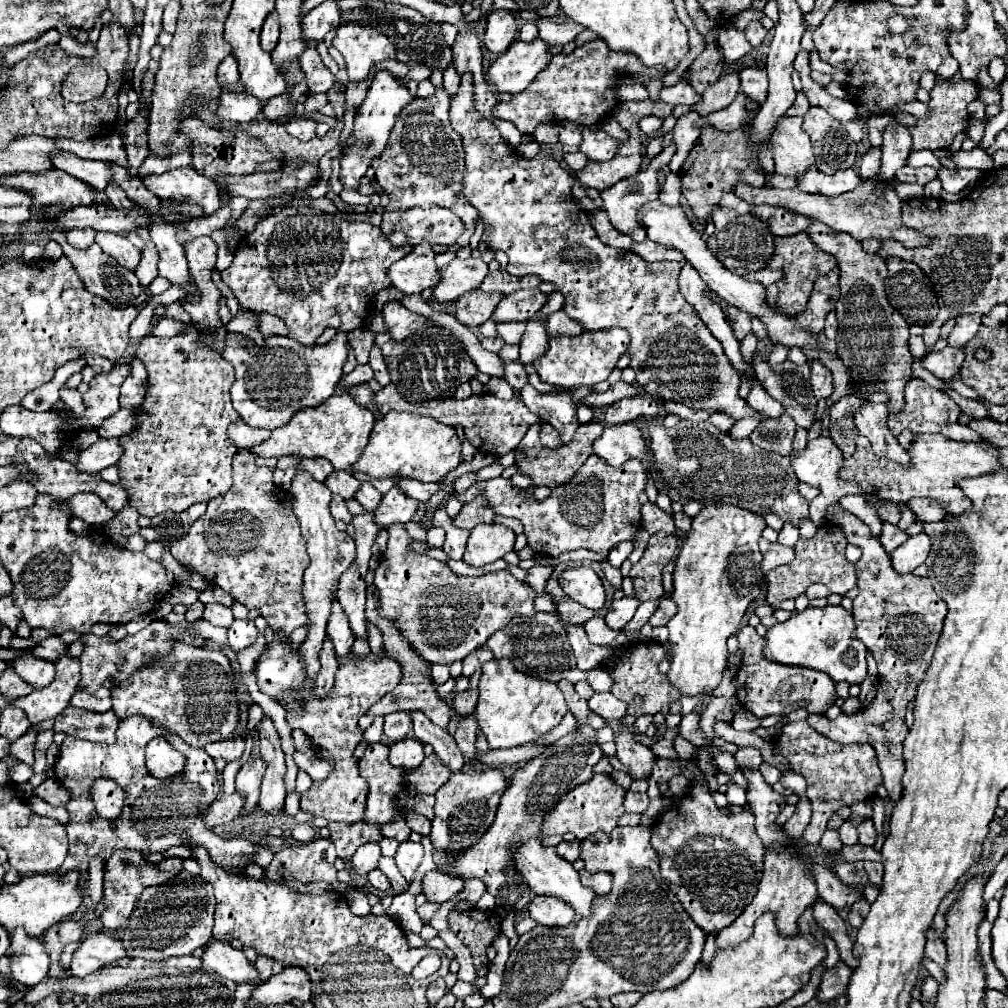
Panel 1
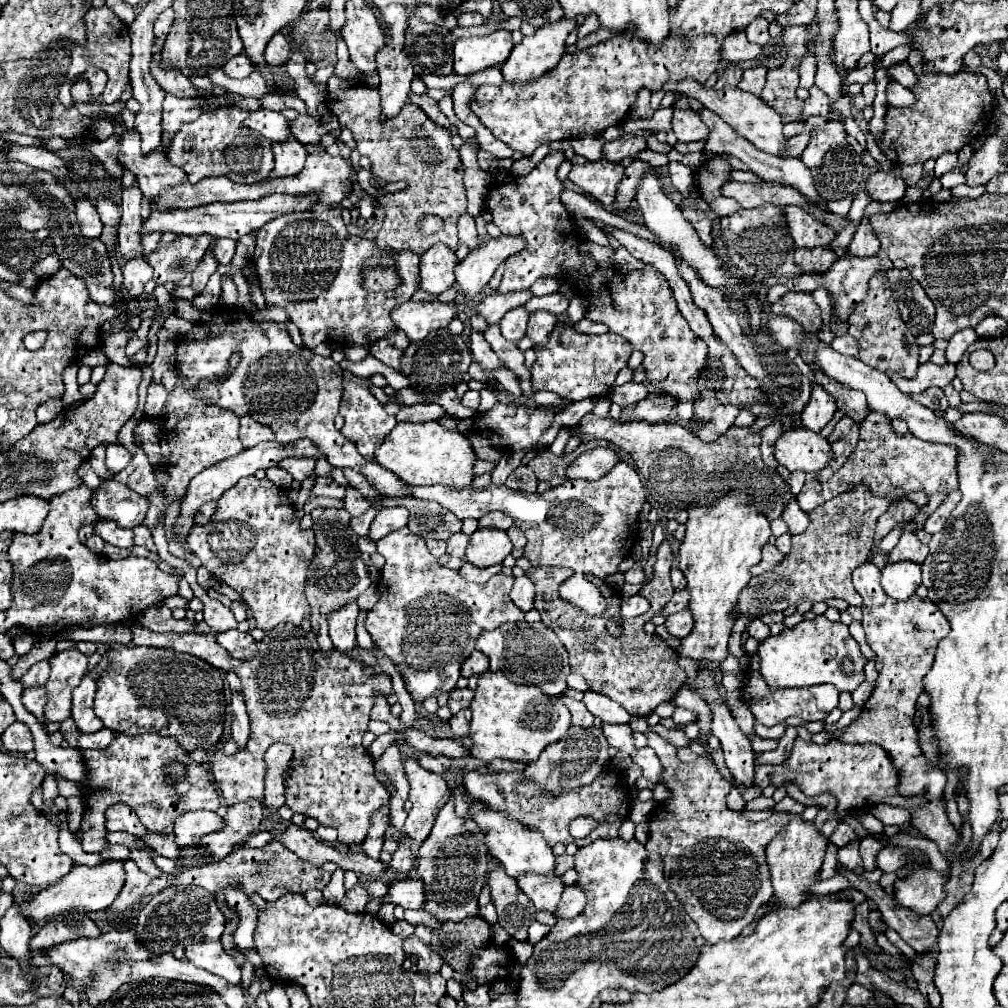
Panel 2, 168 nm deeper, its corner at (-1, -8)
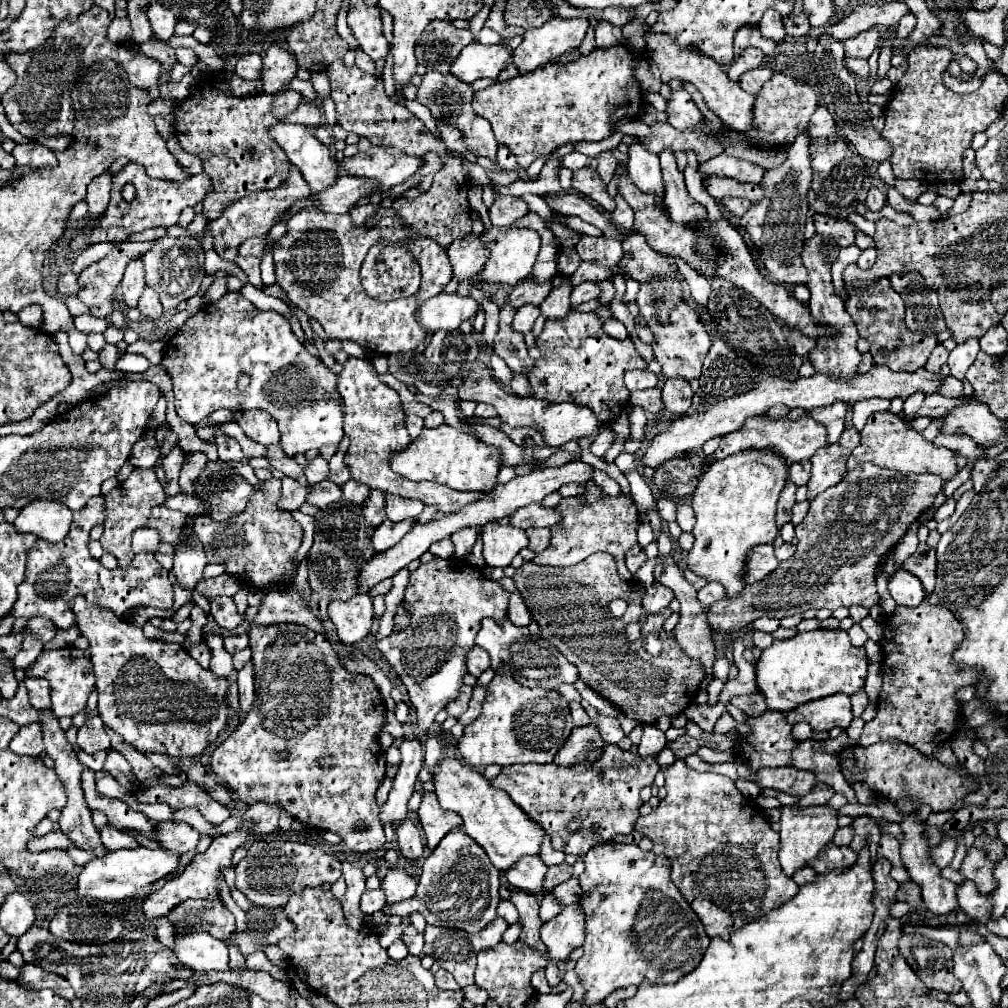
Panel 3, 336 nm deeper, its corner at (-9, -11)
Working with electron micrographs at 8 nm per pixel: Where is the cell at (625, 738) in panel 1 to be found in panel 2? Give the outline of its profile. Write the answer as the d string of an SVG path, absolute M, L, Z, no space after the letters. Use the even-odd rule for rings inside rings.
M602 724L602 732L610 746L616 746L620 752L634 754L638 748L634 746L632 730L628 724Z

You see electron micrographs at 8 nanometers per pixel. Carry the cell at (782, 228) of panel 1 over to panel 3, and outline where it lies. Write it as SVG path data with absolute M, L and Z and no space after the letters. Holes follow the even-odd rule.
M814 215L814 223L816 223L816 231L822 235L832 235L834 239L844 237L844 245L854 245L856 239L856 227L850 221L840 221L834 217L826 217L826 215Z

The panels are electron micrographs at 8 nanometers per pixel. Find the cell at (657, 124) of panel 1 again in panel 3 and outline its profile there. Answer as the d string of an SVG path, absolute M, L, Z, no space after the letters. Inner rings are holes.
M748 47L748 49L746 49L742 55L738 55L738 57L734 59L734 63L728 67L728 77L730 77L732 81L738 81L744 71L750 71L750 69L756 69L758 65L762 65L764 57L766 57L766 55L764 55L760 49Z

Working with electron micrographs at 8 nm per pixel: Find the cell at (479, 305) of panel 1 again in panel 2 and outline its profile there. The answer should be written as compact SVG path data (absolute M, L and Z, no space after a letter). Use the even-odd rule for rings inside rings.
M522 290L522 292L510 292L510 294L498 294L498 292L492 292L488 294L478 306L476 306L476 312L478 316L482 316L486 320L486 324L498 324L500 318L512 310L512 308L518 308L518 306L524 306L526 300L530 300L532 294L528 290Z

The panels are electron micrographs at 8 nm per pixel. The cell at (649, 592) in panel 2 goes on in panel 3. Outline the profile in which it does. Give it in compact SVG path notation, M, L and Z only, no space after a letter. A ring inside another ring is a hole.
M594 553L574 567L540 567L532 561L524 561L512 579L532 619L540 625L540 637L550 641L572 665L576 665L580 679L598 695L614 703L626 717L652 725L662 715L680 715L694 701L704 679L702 663L690 659L678 647L676 637L662 629L664 621L672 614L671 609L644 615L644 585L634 579L620 579L616 561L610 553ZM616 597L628 603L620 619L614 619L608 609L608 603ZM642 617L645 620L642 635L653 633L660 637L661 643L628 641L622 635L626 623L638 623Z

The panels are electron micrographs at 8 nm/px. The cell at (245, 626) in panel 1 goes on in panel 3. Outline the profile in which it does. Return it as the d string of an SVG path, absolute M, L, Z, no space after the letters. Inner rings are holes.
M244 633L244 635L224 637L224 649L226 649L230 655L234 655L234 653L246 649L246 647L248 647L248 635L246 635L246 633Z

